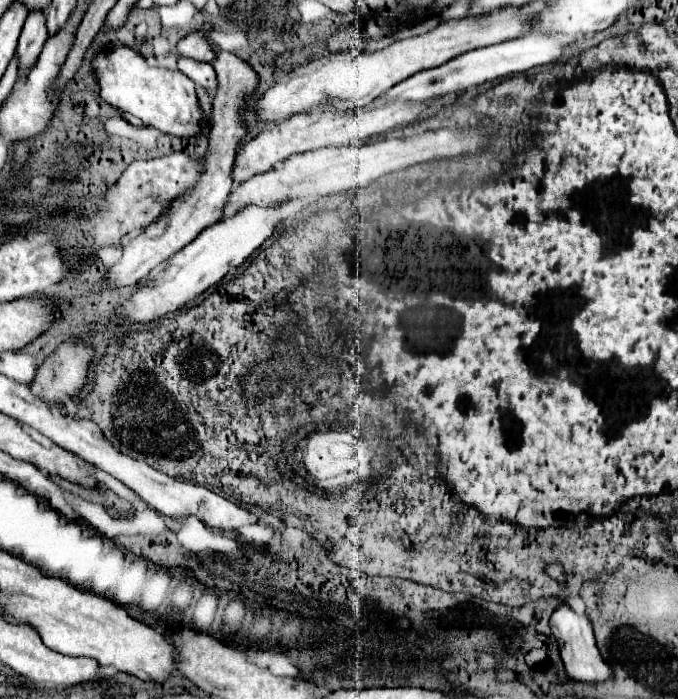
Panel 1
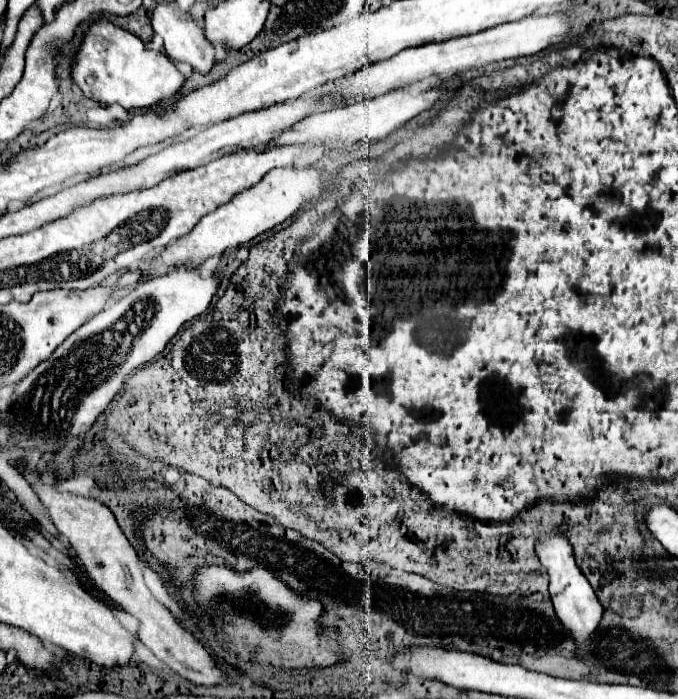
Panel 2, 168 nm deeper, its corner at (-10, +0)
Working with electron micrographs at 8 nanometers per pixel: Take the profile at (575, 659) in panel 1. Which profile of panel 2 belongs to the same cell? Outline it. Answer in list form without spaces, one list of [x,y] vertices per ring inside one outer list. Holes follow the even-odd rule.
[[[550,532],[544,534],[540,538],[540,542],[536,544],[536,554],[548,574],[550,580],[550,596],[554,602],[554,610],[558,620],[564,624],[564,628],[572,634],[576,646],[580,650],[588,650],[592,634],[596,632],[600,620],[602,620],[602,604],[596,598],[596,592],[592,590],[590,582],[584,578],[584,574],[580,572],[580,568],[574,562],[574,552],[572,546],[568,544],[566,538],[562,538],[558,532]]]

